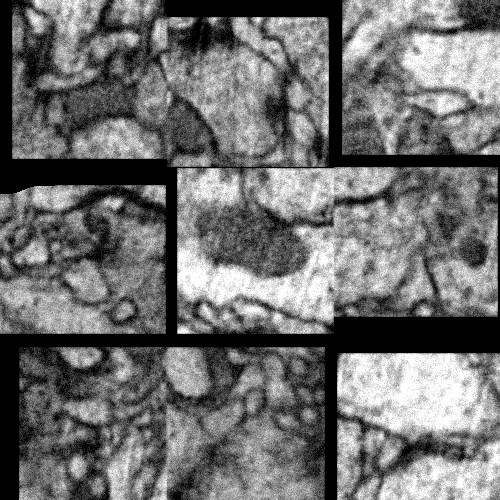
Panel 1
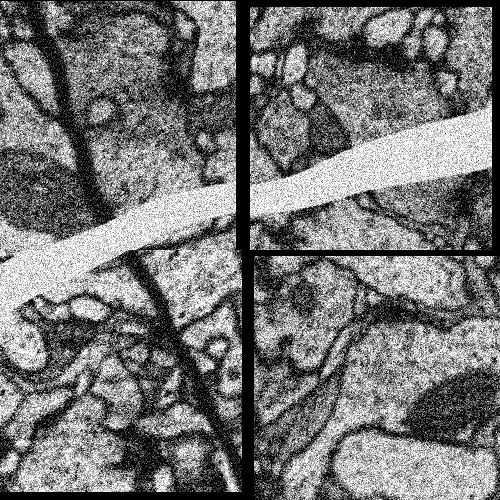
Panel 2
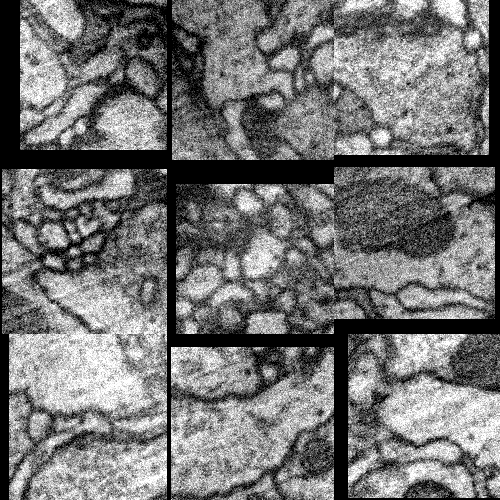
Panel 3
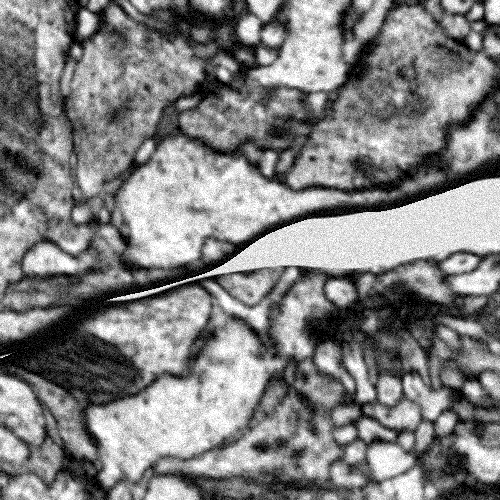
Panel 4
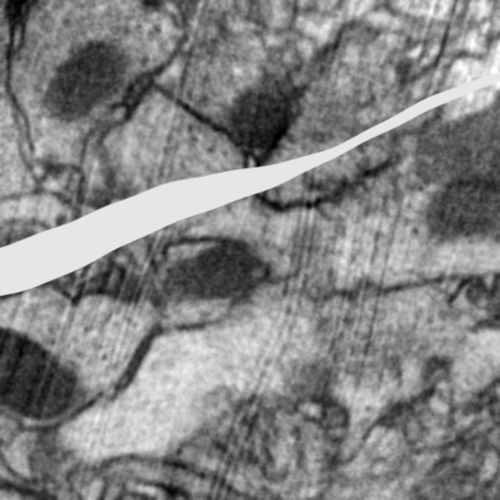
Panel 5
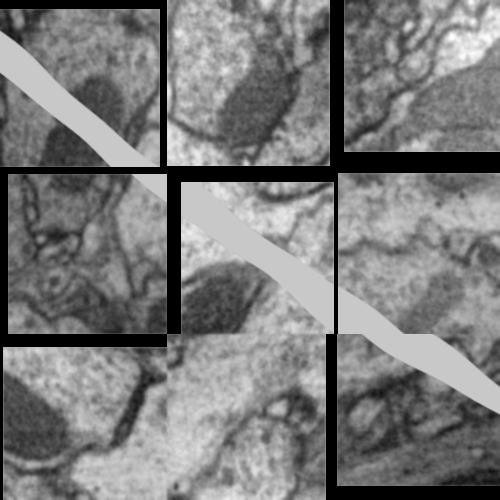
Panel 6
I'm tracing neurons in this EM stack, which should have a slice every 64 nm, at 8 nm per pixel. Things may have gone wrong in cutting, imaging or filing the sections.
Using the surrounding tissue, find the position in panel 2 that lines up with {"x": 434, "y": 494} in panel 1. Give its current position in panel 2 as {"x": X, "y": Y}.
{"x": 411, "y": 360}

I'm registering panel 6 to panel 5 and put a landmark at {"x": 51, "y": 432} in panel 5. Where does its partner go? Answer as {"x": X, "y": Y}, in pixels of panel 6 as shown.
{"x": 52, "y": 474}

